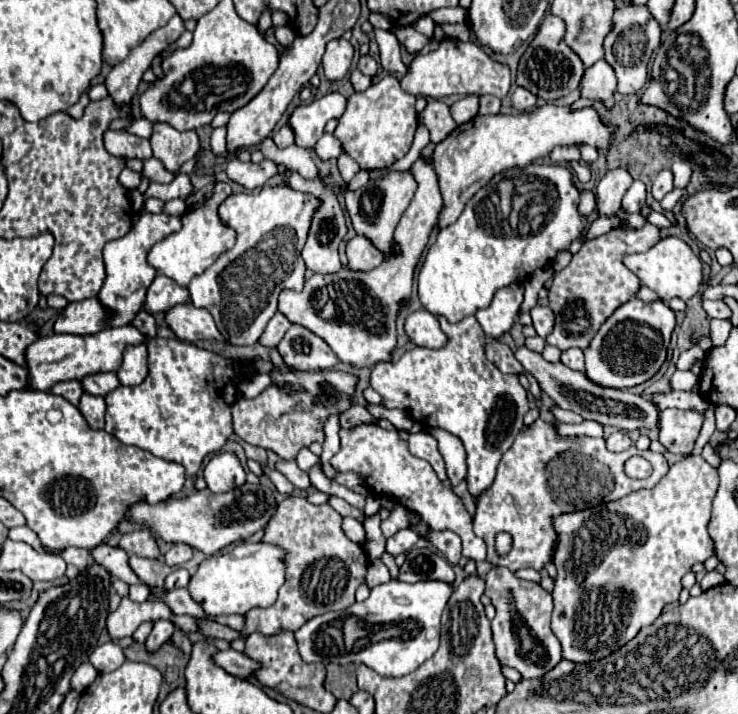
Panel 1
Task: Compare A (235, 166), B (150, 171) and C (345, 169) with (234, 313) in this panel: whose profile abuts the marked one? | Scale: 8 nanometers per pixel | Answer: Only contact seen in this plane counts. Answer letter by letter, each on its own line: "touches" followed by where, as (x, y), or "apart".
A: touches (255, 189)
B: apart
C: apart

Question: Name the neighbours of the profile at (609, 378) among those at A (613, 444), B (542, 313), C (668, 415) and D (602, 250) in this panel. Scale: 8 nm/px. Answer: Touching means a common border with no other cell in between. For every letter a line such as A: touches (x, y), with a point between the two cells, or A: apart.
A: apart
B: apart
C: apart
D: touches (606, 319)

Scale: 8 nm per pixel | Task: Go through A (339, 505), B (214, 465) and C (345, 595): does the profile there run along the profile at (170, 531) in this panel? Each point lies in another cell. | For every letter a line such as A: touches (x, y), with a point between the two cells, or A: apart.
A: apart
B: touches (224, 492)
C: touches (270, 517)

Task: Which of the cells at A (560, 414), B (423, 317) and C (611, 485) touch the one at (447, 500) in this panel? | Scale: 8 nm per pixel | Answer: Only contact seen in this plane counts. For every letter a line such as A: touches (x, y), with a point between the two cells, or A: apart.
A: apart
B: apart
C: touches (479, 537)

